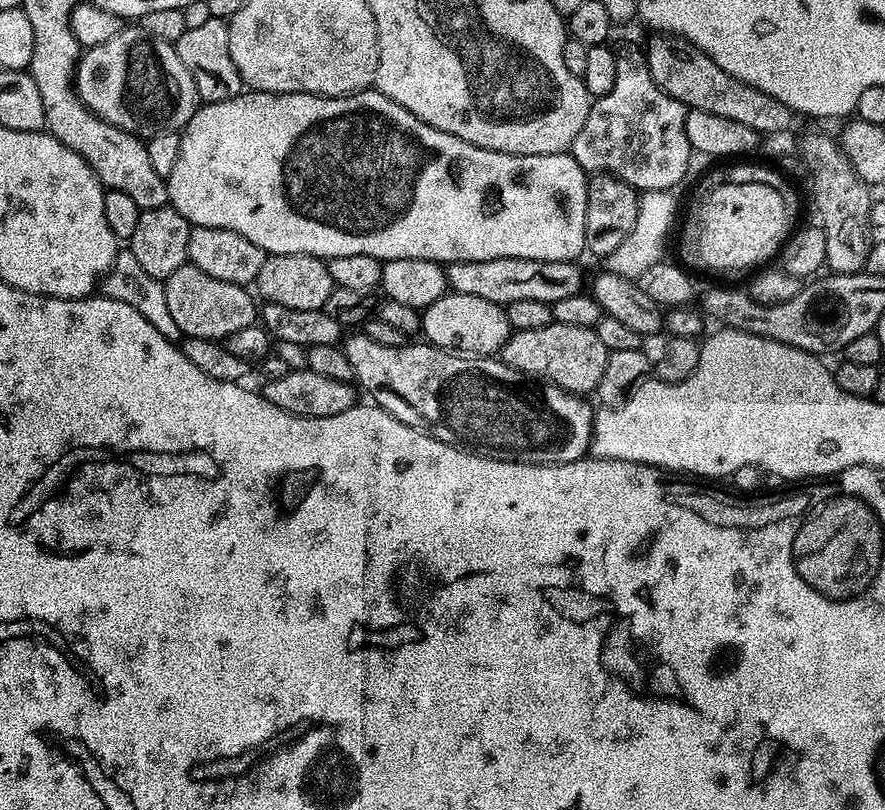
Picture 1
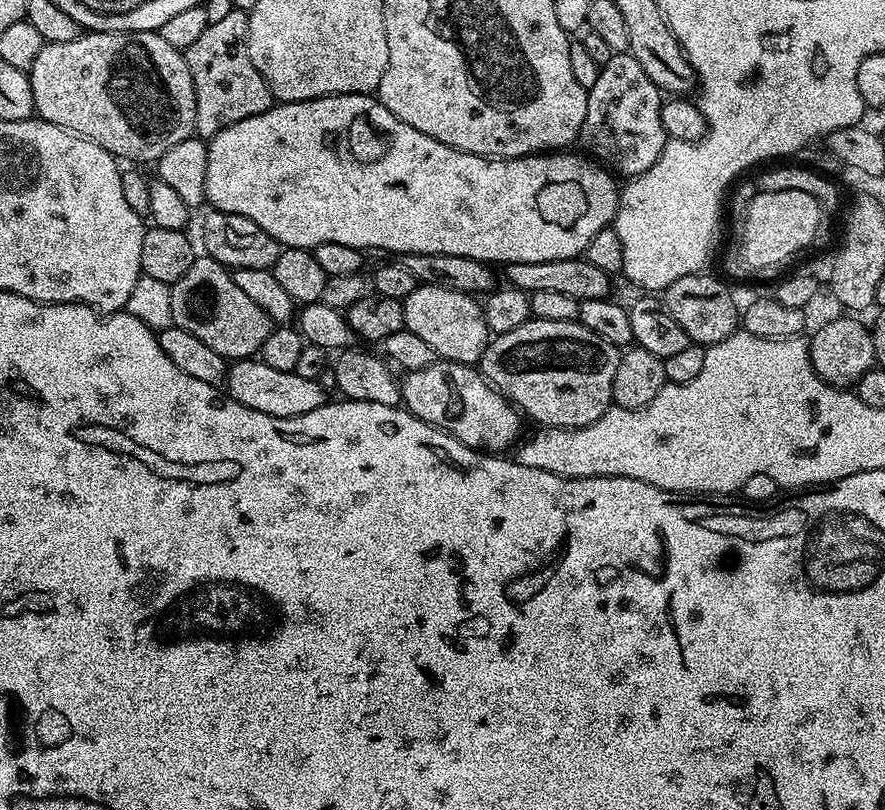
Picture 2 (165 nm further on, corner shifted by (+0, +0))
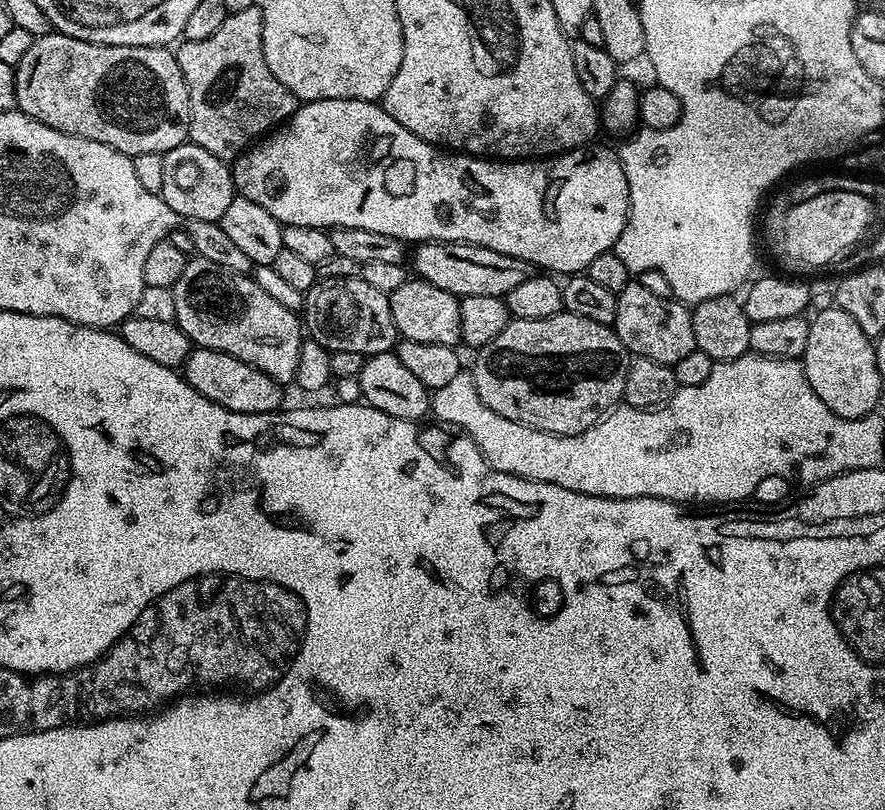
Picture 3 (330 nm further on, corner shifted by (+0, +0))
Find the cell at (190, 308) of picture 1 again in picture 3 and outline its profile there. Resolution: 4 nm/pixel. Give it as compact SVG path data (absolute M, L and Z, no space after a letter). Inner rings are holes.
M196 256L189 259L182 278L171 290L175 323L195 347L230 354L262 370L281 386L295 381L302 343L301 317L270 298L251 275L232 272L218 266L218 262Z

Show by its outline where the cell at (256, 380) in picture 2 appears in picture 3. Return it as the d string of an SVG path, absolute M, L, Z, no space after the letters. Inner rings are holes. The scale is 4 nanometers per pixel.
M193 347L182 365L182 372L190 386L198 390L198 394L210 398L231 412L262 414L277 411L283 405L280 403L284 400L285 389L277 380L270 378L262 370L218 350Z

